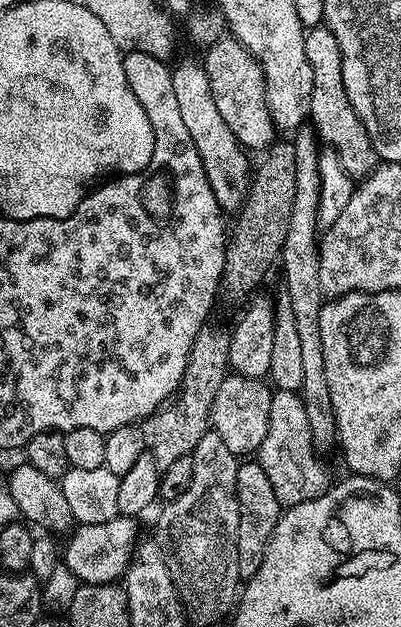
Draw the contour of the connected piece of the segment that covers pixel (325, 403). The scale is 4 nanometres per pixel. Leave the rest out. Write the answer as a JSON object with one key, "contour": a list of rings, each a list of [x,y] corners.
{"contour":[[[309,126],[296,129],[291,143],[295,150],[296,185],[295,204],[291,211],[290,230],[283,242],[279,267],[285,275],[284,293],[291,298],[291,310],[295,313],[295,327],[299,330],[301,356],[303,357],[303,382],[299,395],[311,422],[314,441],[318,445],[333,444],[337,438],[337,423],[331,406],[331,386],[327,386],[327,366],[323,362],[323,342],[319,338],[319,314],[327,297],[319,286],[319,212],[320,174],[317,169],[319,141]]]}

